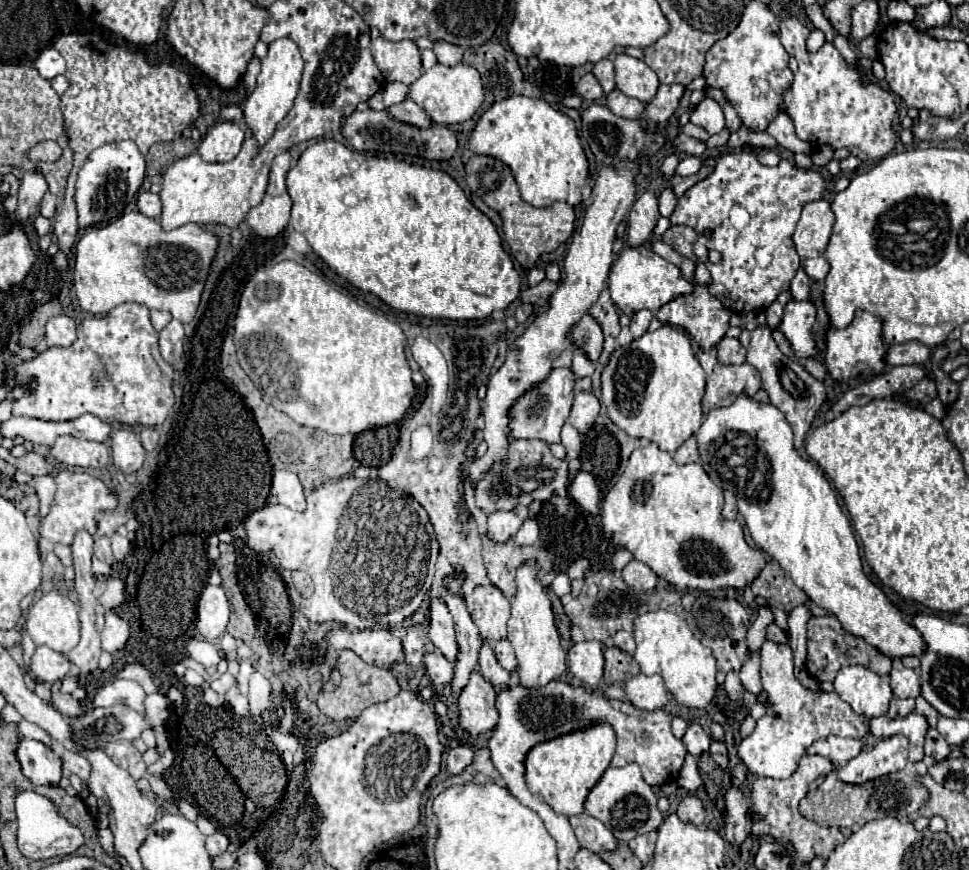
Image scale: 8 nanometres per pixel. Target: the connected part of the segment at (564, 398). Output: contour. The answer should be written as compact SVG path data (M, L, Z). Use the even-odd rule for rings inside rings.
M556 368L542 380L542 384L536 384L530 388L530 392L524 392L518 396L518 400L510 408L510 440L544 440L548 444L560 442L560 430L570 414L570 406L574 400L574 374L568 368Z

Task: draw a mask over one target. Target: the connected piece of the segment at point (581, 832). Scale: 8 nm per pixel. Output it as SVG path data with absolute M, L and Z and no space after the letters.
M582 812L578 816L570 816L570 826L580 842L582 848L590 852L602 852L602 850L614 850L618 846L618 840L612 836L612 832L594 816Z

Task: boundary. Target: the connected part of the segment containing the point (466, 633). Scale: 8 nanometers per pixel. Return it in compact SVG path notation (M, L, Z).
M446 588L442 590L442 600L446 602L452 618L454 618L454 628L456 628L456 642L458 642L458 660L454 662L454 680L450 682L452 694L458 696L462 688L468 684L470 674L478 666L478 652L482 648L482 636L472 622L464 598L454 596Z

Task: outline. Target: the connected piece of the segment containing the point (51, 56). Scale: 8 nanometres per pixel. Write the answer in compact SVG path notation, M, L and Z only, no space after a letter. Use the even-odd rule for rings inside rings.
M46 48L38 60L34 62L34 68L40 72L40 76L52 80L58 74L64 74L66 70L66 60L62 58L62 54L56 48Z

